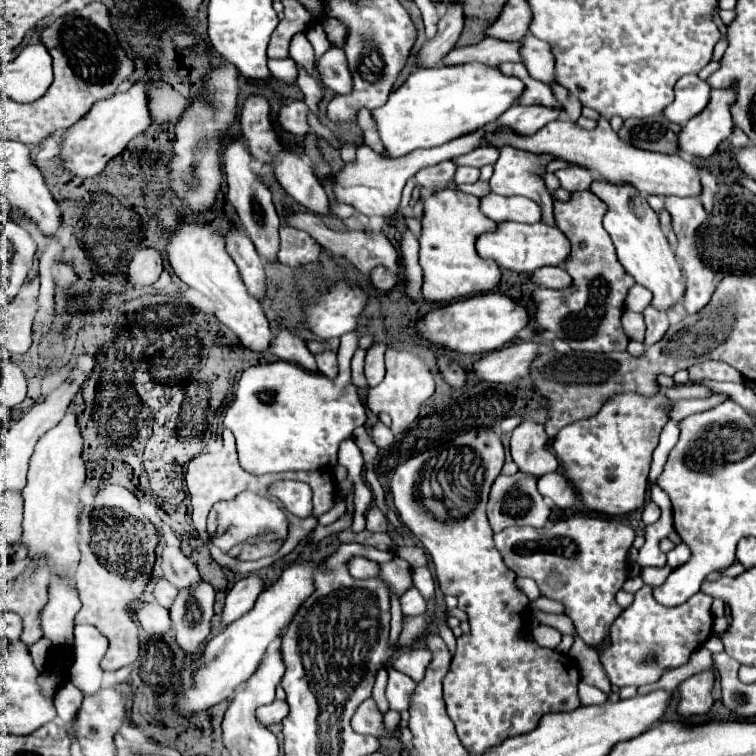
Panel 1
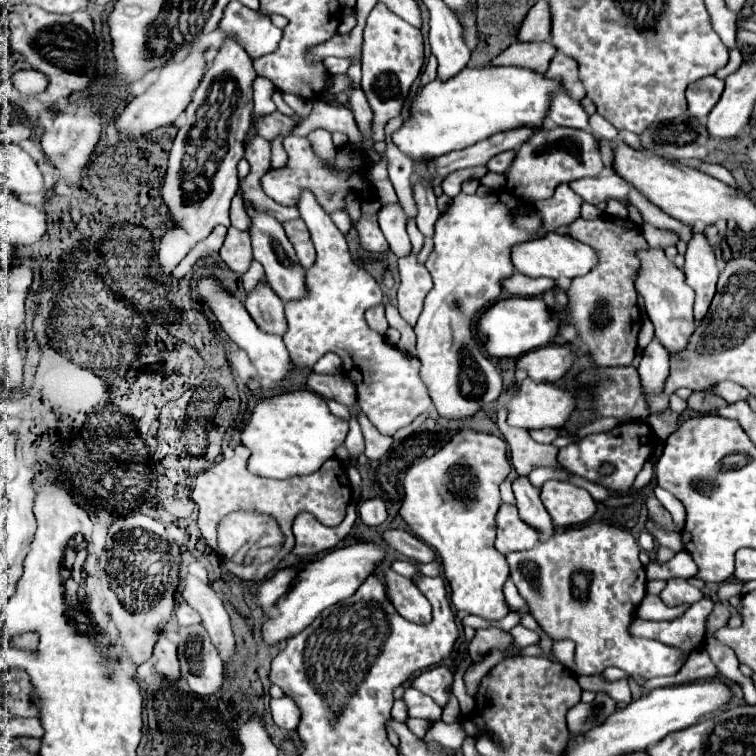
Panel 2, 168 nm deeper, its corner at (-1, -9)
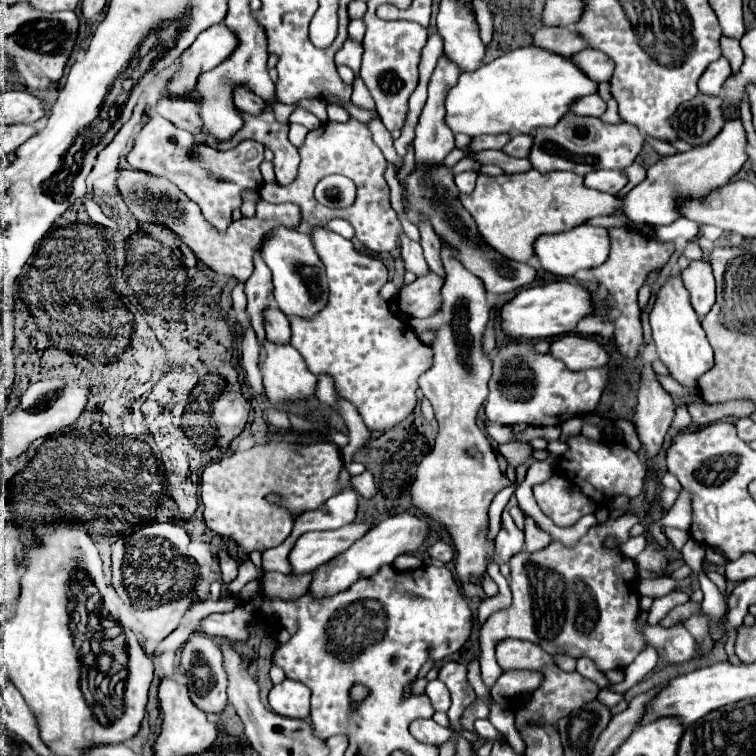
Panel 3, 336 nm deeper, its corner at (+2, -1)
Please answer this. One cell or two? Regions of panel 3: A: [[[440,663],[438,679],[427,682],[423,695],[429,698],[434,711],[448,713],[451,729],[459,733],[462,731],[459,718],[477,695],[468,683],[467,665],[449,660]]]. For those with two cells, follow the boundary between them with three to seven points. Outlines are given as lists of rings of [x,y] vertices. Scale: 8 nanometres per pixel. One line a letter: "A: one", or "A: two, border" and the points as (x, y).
A: two, border (437, 679), (444, 685), (449, 696), (450, 702), (447, 711)

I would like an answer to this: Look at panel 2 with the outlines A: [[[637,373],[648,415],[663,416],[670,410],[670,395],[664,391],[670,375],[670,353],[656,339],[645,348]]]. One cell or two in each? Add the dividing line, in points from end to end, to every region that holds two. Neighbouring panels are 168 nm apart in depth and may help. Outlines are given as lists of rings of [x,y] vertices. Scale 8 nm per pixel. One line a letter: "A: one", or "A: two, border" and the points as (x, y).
A: one

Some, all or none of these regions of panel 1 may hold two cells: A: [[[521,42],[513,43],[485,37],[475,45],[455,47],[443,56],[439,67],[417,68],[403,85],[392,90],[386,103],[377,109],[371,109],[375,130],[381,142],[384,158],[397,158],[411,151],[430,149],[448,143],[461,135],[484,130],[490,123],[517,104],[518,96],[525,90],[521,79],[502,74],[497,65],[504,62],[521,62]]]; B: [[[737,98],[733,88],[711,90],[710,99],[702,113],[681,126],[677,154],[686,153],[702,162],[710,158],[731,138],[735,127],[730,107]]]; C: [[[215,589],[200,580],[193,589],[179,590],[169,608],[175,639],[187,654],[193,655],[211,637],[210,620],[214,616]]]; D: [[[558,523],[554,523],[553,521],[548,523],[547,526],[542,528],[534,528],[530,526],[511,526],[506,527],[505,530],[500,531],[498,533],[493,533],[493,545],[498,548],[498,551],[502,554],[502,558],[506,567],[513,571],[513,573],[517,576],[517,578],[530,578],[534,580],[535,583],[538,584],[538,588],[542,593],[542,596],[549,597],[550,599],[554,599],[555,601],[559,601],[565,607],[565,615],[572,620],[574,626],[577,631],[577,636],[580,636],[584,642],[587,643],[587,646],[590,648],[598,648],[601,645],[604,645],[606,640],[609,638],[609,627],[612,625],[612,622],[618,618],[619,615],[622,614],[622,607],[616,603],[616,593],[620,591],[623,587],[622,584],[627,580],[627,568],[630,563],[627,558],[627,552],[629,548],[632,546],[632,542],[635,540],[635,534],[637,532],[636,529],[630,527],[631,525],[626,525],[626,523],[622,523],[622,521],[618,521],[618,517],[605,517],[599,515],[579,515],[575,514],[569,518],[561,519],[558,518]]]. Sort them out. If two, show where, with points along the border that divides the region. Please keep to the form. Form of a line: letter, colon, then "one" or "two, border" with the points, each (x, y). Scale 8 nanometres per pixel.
A: two, border (441, 64), (454, 65), (480, 62), (496, 67)
B: one
C: one
D: one

